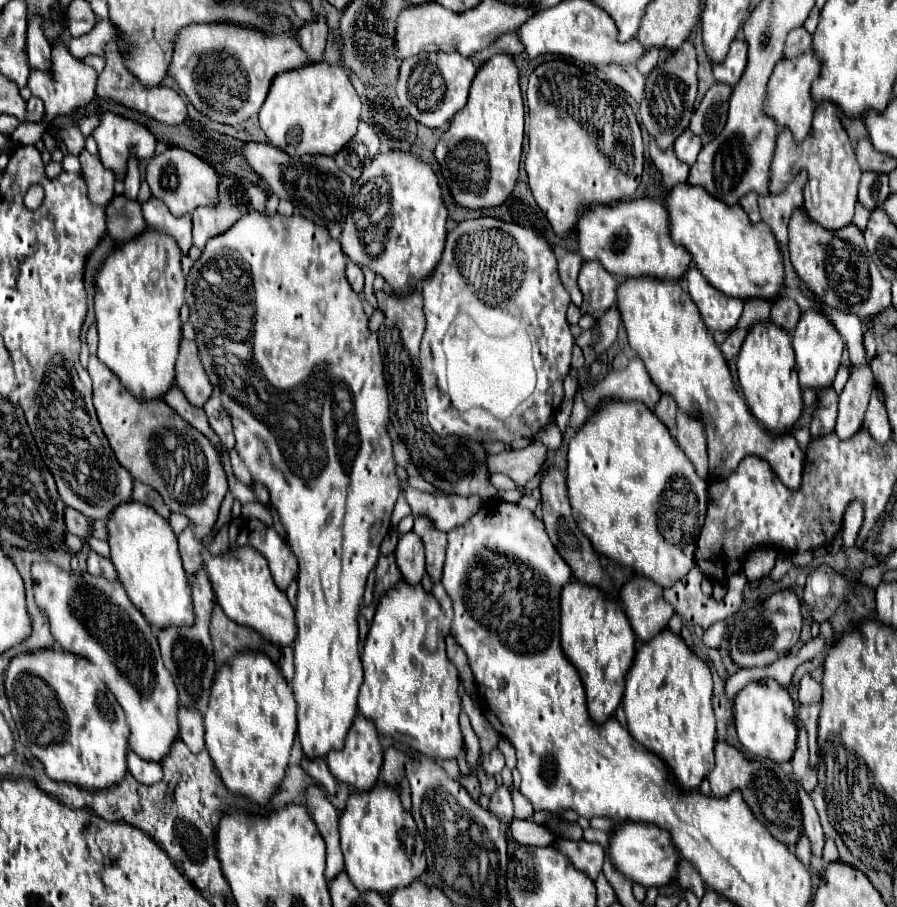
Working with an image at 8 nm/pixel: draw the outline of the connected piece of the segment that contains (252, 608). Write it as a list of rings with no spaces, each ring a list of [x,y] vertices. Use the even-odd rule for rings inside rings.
[[[240,547],[230,549],[220,557],[212,557],[208,551],[202,555],[218,605],[232,621],[254,629],[276,647],[286,647],[294,641],[294,607],[286,599],[286,593],[274,585],[266,559],[260,553],[250,547]]]

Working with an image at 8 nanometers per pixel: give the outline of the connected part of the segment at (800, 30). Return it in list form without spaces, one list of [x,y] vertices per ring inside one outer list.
[[[796,27],[788,33],[784,43],[784,59],[796,59],[812,47],[812,35],[804,27]]]

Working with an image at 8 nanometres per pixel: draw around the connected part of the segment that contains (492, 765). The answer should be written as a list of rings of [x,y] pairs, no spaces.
[[[494,749],[492,753],[484,755],[484,769],[488,775],[500,775],[502,767],[504,767],[504,755],[500,749]]]

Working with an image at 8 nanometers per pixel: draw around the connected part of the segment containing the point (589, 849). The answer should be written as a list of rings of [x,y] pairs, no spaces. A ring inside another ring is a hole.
[[[558,839],[556,847],[572,859],[572,863],[586,871],[588,877],[594,881],[598,873],[602,871],[602,861],[604,861],[604,849],[598,843],[588,843],[584,839],[580,841],[570,841],[570,839]]]

